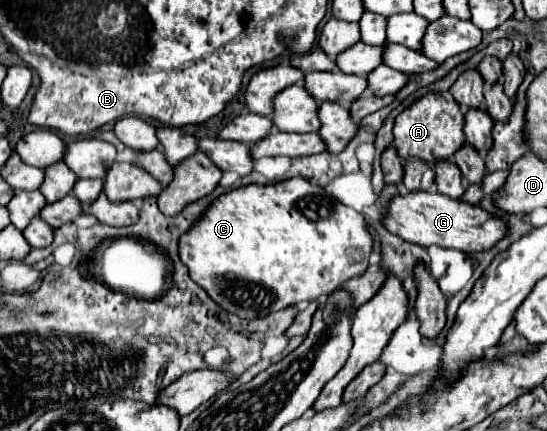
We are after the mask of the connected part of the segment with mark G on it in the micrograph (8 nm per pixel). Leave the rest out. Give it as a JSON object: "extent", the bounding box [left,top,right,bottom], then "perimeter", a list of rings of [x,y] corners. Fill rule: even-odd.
{"extent":[385,192,507,252],"perimeter":[[[409,192],[405,196],[395,196],[389,204],[389,214],[385,216],[385,228],[411,244],[435,244],[441,248],[457,248],[463,252],[489,250],[507,236],[507,224],[501,216],[487,212],[481,206],[429,192]]]}

